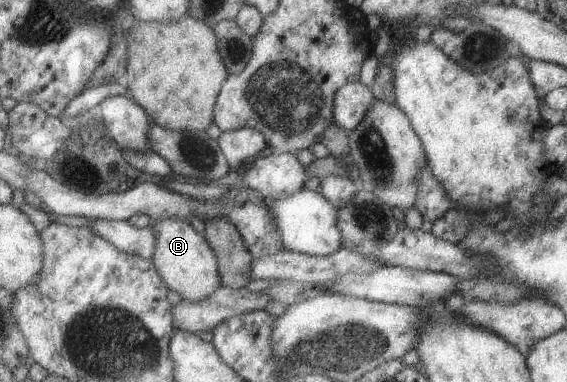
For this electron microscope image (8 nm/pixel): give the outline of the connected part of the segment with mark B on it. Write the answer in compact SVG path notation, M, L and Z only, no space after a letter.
M161 218L151 222L155 232L155 248L151 256L163 284L189 302L203 302L217 290L221 282L217 260L204 236L197 234L190 223L178 218Z

